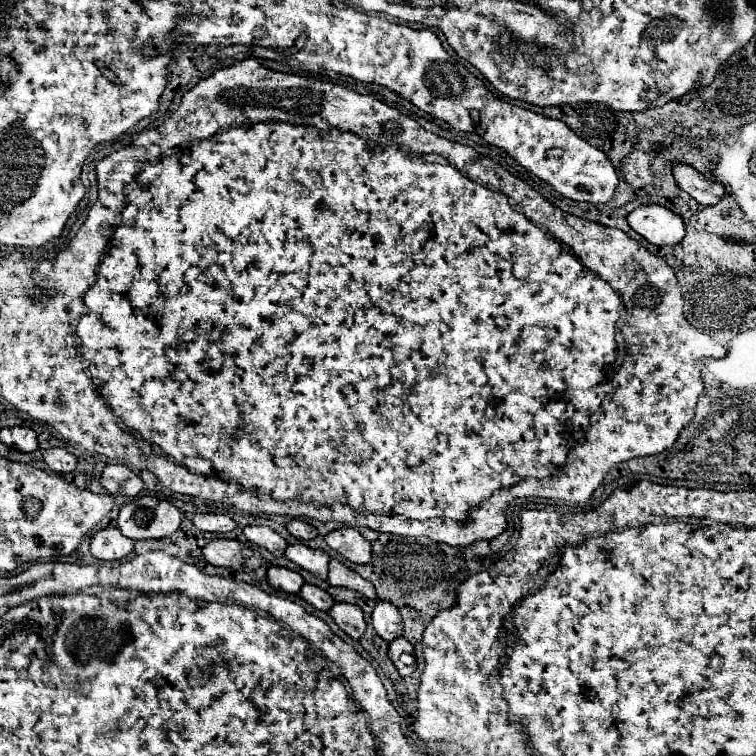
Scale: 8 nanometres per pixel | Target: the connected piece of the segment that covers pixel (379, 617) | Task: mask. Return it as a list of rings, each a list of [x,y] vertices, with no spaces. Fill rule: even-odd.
[[[381,600],[377,602],[377,606],[371,614],[371,624],[373,624],[375,632],[387,642],[391,642],[403,634],[401,616],[399,616],[397,608],[389,602],[381,602]]]

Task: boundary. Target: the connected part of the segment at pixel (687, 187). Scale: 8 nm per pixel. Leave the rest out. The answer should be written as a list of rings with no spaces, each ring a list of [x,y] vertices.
[[[675,164],[673,166],[673,176],[675,176],[679,188],[685,190],[691,198],[695,198],[703,206],[717,204],[717,200],[721,200],[721,196],[725,194],[723,184],[719,184],[715,180],[709,180],[707,176],[703,176],[701,172],[697,172],[689,164]]]

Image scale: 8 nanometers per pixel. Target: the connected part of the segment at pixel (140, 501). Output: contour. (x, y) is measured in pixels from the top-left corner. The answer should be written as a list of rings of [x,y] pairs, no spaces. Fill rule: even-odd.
[[[153,496],[129,500],[117,518],[117,528],[131,540],[165,538],[171,536],[181,524],[181,512],[175,504]]]

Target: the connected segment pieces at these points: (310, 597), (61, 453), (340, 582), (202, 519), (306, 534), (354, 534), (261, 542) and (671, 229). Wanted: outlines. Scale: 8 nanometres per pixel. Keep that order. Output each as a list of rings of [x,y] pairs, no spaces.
[[[305,584],[305,586],[301,588],[299,596],[301,596],[305,602],[309,602],[311,606],[315,606],[317,610],[325,610],[325,612],[329,612],[329,610],[333,608],[333,604],[335,604],[325,590],[321,590],[321,588],[317,588],[317,586],[311,586],[311,584]]]
[[[49,448],[49,450],[45,450],[43,452],[43,460],[57,474],[69,474],[77,466],[77,458],[71,452],[63,450],[63,448]]]
[[[331,560],[331,562],[329,562],[329,578],[327,578],[327,582],[329,582],[331,586],[343,586],[343,588],[361,592],[363,596],[373,598],[373,600],[377,598],[373,584],[369,584],[369,580],[361,578],[357,572],[353,572],[351,568],[347,568],[347,566],[341,564],[339,560]]]
[[[197,514],[193,518],[193,524],[195,528],[203,530],[203,532],[217,532],[217,534],[225,534],[225,532],[231,532],[235,530],[235,522],[225,516],[225,514]]]
[[[301,520],[287,522],[287,530],[291,532],[291,536],[295,536],[297,540],[303,540],[303,542],[317,538],[317,528],[307,524],[307,522],[301,522]]]
[[[355,528],[333,530],[325,536],[325,542],[329,544],[329,548],[339,552],[349,562],[369,564],[369,558],[373,558],[371,544]]]
[[[247,526],[247,528],[243,528],[243,534],[249,542],[257,544],[259,548],[269,550],[277,558],[281,558],[285,548],[287,548],[285,538],[281,538],[275,530],[267,528],[267,526]]]
[[[643,204],[635,208],[627,216],[627,222],[637,234],[655,246],[679,244],[685,236],[685,224],[681,216],[659,204]]]

